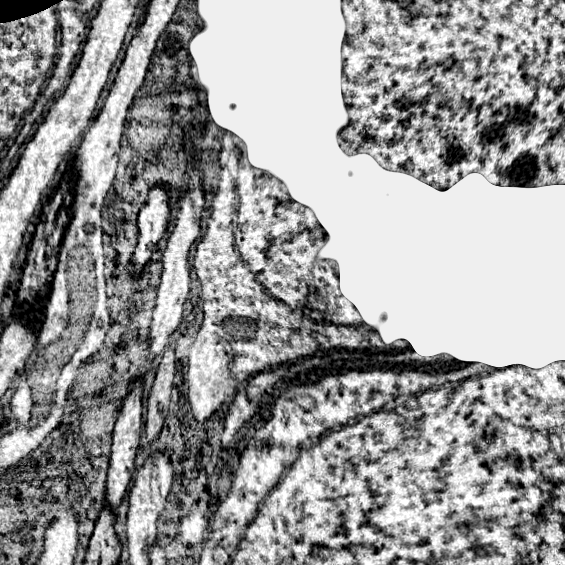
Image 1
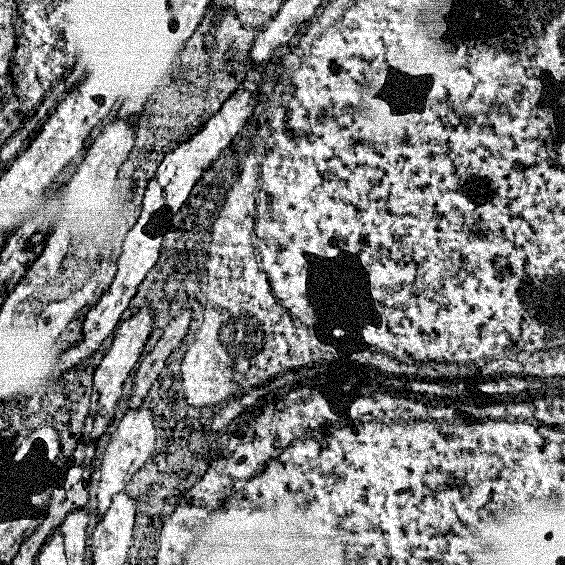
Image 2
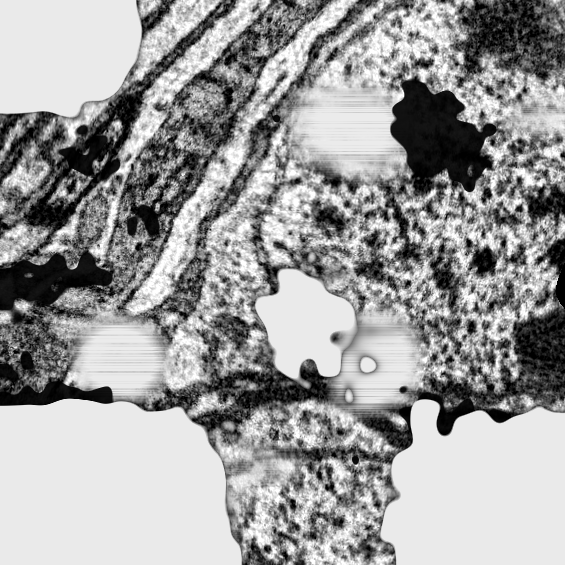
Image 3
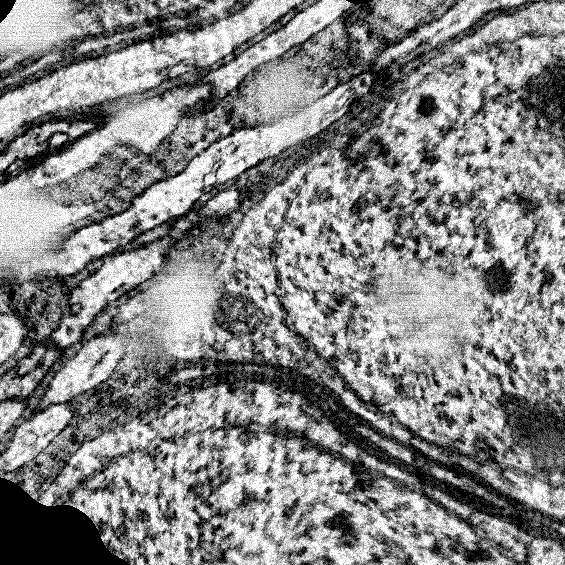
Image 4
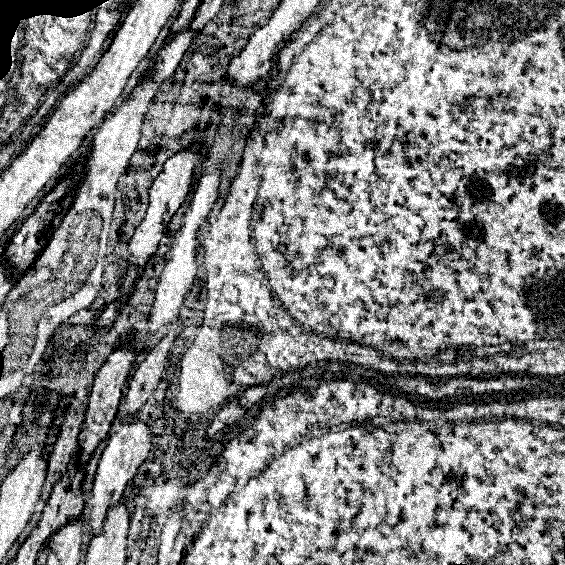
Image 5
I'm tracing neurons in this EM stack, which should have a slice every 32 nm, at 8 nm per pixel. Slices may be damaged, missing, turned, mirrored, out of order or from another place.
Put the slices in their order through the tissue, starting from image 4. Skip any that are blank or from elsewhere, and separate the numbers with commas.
4, 2, 5, 1, 3

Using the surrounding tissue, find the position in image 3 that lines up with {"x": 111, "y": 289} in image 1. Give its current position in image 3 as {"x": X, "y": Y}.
{"x": 117, "y": 237}

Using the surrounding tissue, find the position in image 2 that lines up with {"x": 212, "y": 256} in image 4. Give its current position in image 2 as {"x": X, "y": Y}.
{"x": 199, "y": 287}

